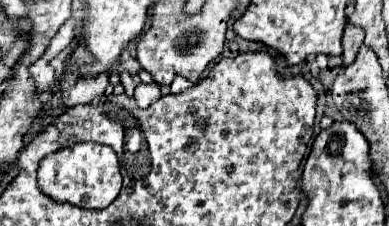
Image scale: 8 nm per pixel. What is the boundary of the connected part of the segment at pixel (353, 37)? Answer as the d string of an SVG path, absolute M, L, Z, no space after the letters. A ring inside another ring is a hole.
M347 26L345 28L345 32L343 32L343 54L341 54L343 66L347 66L347 64L351 64L355 60L357 52L359 52L359 48L363 44L363 36L365 36L363 30L357 28L357 26Z

